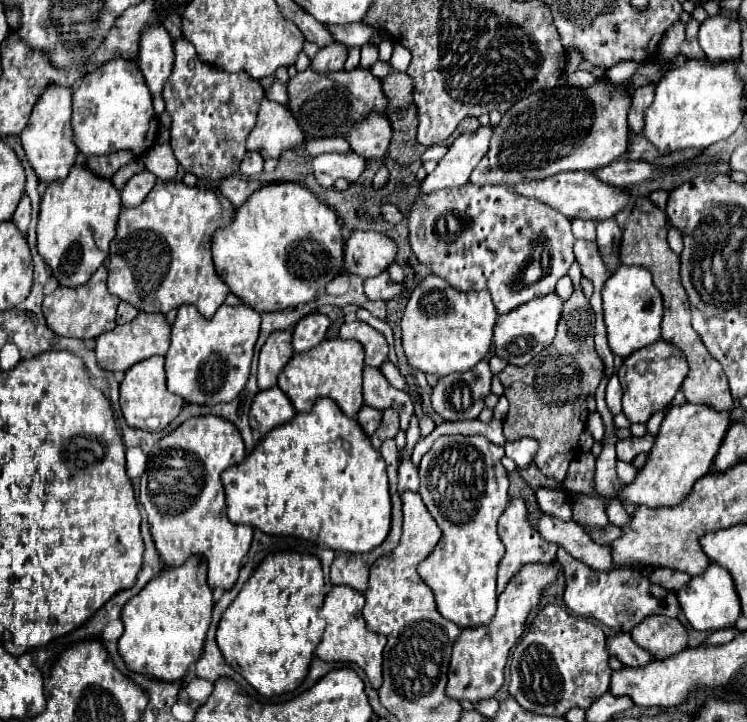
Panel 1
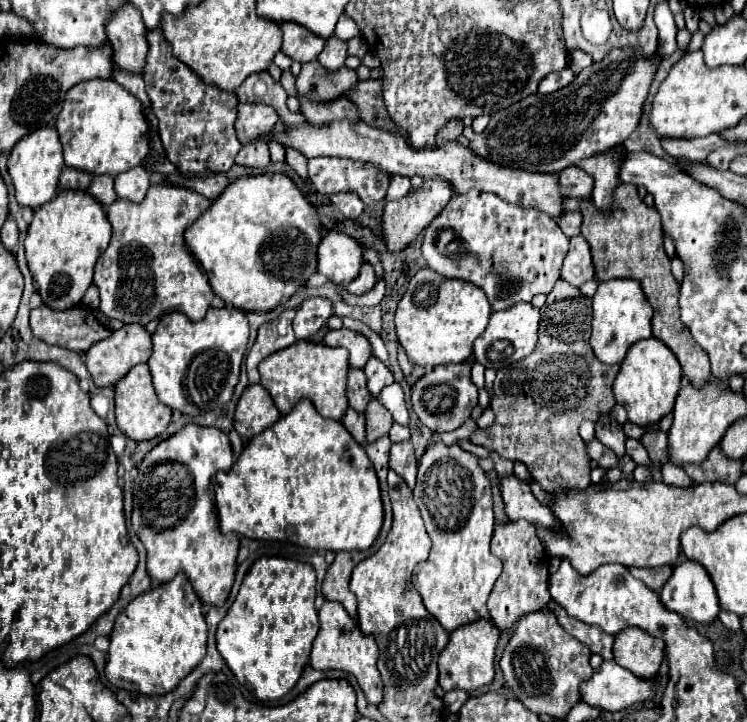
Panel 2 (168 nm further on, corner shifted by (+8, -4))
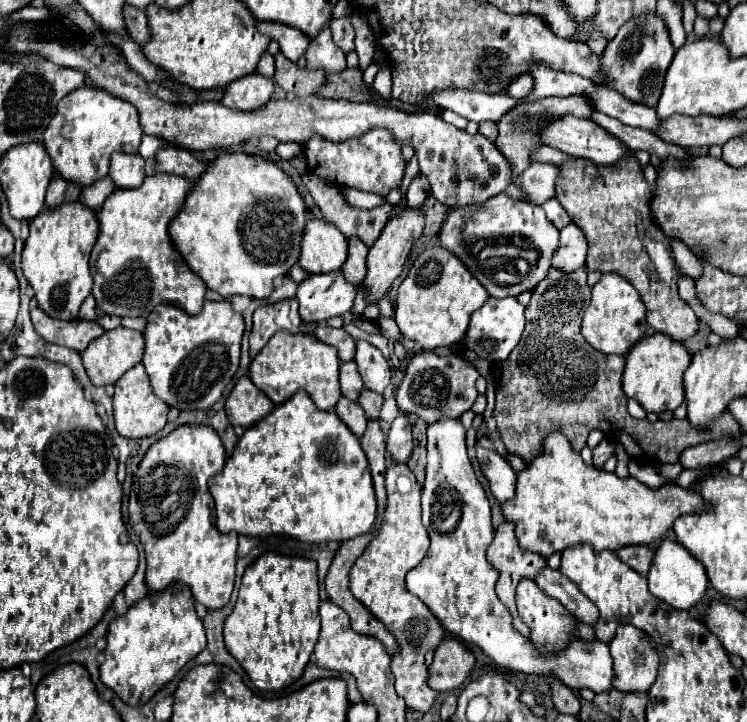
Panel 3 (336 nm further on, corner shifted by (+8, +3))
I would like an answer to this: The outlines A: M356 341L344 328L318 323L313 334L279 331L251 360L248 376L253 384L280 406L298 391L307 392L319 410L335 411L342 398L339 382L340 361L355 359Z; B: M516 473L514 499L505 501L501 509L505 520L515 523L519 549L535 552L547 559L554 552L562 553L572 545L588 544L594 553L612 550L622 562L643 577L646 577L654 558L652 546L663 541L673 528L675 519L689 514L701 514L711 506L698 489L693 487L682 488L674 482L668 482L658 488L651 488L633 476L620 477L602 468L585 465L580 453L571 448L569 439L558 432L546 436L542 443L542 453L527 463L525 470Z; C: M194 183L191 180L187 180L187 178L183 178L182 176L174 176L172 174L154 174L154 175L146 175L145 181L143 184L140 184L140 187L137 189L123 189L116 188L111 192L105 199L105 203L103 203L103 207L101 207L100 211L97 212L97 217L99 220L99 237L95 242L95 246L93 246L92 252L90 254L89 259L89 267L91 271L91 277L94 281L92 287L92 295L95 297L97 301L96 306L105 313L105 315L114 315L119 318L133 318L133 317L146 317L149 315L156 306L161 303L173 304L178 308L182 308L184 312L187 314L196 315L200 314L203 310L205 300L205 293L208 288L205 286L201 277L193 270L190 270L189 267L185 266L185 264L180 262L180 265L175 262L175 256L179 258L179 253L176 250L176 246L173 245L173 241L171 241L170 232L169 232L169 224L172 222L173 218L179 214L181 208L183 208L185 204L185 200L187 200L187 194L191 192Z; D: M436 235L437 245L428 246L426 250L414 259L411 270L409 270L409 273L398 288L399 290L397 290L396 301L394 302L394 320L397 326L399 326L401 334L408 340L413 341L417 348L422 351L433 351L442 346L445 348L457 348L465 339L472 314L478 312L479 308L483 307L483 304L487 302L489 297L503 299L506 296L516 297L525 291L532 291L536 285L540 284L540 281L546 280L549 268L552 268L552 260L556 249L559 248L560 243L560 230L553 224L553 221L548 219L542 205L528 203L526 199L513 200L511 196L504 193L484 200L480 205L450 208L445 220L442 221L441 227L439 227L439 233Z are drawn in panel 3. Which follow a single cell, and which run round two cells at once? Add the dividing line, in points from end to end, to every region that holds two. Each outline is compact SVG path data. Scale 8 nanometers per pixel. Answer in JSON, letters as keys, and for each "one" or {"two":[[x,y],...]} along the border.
{"A":{"two":[[313,333],[318,339],[328,343],[335,349],[339,361]]},"B":{"two":[[651,547],[646,544],[624,545],[616,553]]},"C":"one","D":{"two":[[435,246],[443,246],[450,251],[490,296]]}}

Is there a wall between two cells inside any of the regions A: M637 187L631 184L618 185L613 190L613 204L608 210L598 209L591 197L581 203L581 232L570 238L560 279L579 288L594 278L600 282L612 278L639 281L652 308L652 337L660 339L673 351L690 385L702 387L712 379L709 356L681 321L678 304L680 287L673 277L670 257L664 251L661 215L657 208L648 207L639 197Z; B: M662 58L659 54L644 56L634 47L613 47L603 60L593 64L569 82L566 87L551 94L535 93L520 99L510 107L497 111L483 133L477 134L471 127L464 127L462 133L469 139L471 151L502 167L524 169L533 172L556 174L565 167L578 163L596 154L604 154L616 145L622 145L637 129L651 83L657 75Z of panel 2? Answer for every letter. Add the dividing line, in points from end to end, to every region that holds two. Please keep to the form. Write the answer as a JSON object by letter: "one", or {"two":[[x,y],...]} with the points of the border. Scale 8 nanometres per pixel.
{"A":{"two":[[580,233],[590,249],[595,277]]},"B":"one"}

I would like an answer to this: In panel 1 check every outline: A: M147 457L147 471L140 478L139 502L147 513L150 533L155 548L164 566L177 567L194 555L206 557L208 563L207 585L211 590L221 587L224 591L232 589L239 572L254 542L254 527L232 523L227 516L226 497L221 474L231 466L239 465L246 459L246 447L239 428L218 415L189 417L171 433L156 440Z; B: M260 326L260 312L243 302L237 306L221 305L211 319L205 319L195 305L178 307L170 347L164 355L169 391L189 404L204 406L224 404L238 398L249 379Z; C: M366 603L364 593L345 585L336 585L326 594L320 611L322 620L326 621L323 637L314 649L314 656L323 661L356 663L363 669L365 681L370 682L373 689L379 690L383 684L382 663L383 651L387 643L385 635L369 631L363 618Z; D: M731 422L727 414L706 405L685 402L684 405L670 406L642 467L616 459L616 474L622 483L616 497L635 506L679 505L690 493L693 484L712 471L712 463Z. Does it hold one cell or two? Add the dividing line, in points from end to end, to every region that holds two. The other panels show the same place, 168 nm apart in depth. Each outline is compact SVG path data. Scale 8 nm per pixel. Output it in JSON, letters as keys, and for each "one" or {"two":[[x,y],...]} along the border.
{"A":"one","B":"one","C":"one","D":{"two":[[638,468],[631,481],[622,484]]}}

